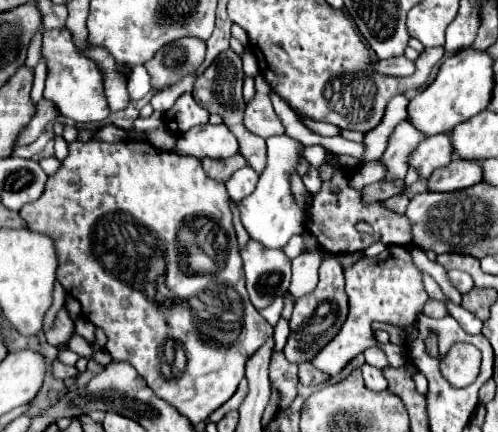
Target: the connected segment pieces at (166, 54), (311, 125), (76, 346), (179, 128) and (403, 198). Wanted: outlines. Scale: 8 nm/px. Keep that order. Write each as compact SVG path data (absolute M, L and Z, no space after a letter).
M192 36L178 38L166 44L164 48L160 48L160 52L156 52L152 60L144 64L152 76L152 88L164 88L168 84L182 80L188 74L194 74L196 68L204 62L204 54L204 40Z
M306 116L300 119L300 122L311 131L325 137L340 136L340 129L330 123L316 122Z
M76 332L70 336L70 340L66 342L66 346L68 346L68 350L72 350L72 352L78 354L79 357L91 359L93 356L93 350L88 346L88 342L86 342L80 334L76 334Z
M182 94L178 102L166 112L166 126L176 136L188 132L192 126L205 124L209 121L210 113L206 108L200 108L192 94Z
M398 194L398 196L392 196L392 198L388 198L384 204L386 204L386 208L390 208L390 210L396 210L396 212L404 212L406 210L406 206L408 206L408 196L406 194Z

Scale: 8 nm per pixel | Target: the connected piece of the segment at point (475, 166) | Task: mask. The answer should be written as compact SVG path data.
M454 158L448 166L438 168L428 178L428 186L432 192L464 190L478 182L482 182L482 162L480 160L460 160L460 158Z

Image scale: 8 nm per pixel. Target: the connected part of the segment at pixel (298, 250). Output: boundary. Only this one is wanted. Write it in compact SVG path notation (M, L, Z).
M292 236L292 240L284 246L284 254L292 260L292 258L296 258L296 256L300 256L304 252L304 240L302 240L302 236Z

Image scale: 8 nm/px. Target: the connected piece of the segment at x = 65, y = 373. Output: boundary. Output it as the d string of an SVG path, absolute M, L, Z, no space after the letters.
M54 362L54 364L52 364L52 368L54 368L54 374L56 374L58 378L62 378L62 380L78 376L78 370L76 370L74 366L64 366L62 362Z

